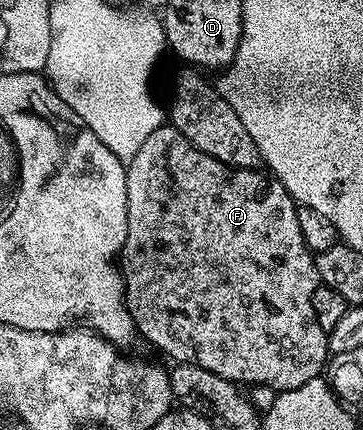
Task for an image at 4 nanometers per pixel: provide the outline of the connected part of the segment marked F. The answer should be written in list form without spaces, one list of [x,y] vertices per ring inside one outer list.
[[[163,125],[159,129],[155,129],[155,133],[151,133],[151,137],[147,137],[143,141],[143,145],[139,145],[139,153],[135,153],[135,157],[125,169],[125,180],[127,181],[127,237],[121,250],[119,262],[121,264],[121,276],[125,278],[125,304],[131,313],[131,317],[137,323],[137,330],[143,336],[143,339],[145,335],[147,342],[154,343],[165,355],[173,354],[174,360],[197,363],[203,369],[207,369],[224,379],[232,379],[238,385],[246,385],[245,383],[249,383],[248,385],[267,385],[279,392],[295,389],[307,381],[318,378],[326,370],[327,360],[330,358],[331,352],[329,350],[328,334],[321,328],[319,321],[315,321],[315,309],[311,305],[311,297],[315,297],[315,289],[322,286],[322,282],[317,272],[317,261],[314,252],[305,243],[305,238],[300,229],[299,217],[297,216],[298,204],[294,203],[287,193],[287,189],[279,180],[273,178],[272,174],[262,171],[261,169],[250,169],[247,167],[228,167],[223,161],[219,161],[215,157],[195,149],[195,145],[191,145],[191,141],[187,141],[187,137],[183,137],[183,133],[176,131],[172,125]]]

